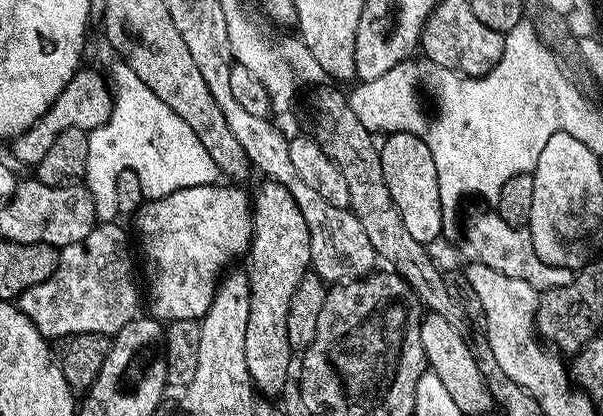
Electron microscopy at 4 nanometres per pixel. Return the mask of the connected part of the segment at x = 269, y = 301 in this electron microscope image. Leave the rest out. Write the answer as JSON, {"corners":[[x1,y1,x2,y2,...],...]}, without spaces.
{"corners":[[266,178,261,182,258,193,252,196,254,237,250,240,248,253,250,305,248,330,244,334,244,358,248,358,251,384,263,397,274,398,290,374,292,349,288,342,288,302,292,302,300,278,311,271,310,235,292,194,275,180]]}

